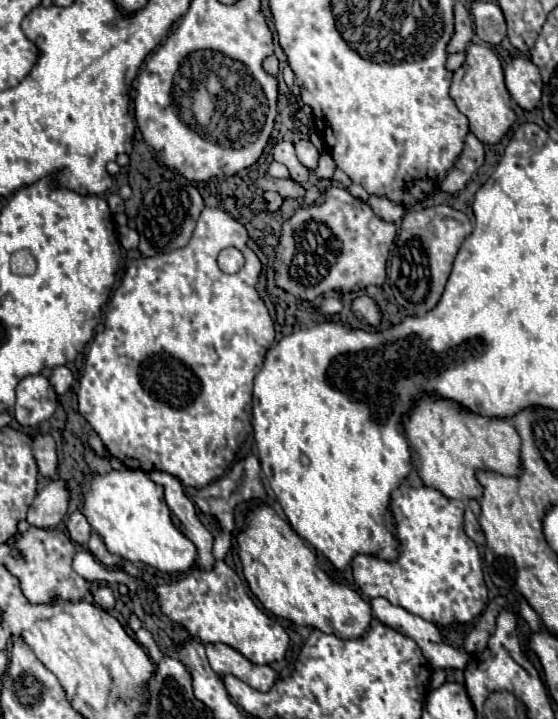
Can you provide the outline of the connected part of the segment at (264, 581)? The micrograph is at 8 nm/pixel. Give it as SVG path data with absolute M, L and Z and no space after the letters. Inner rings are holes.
M261 504L247 512L243 528L237 534L237 546L245 580L271 614L299 626L319 628L337 638L363 636L371 622L371 606L355 590L333 584L333 580L317 568L317 558L305 540L295 534L289 522L279 518L269 504Z

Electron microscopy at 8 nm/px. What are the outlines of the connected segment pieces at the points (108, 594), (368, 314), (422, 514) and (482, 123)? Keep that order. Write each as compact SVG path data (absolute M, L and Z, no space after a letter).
M97 586L95 592L93 592L93 600L103 608L103 610L113 610L115 608L115 596L109 588L103 588L103 586Z
M359 296L359 298L353 300L353 312L355 312L355 316L363 318L371 326L379 324L379 320L381 320L377 304L371 298L367 298L367 296Z
M401 484L391 496L391 510L397 522L397 538L401 542L401 556L395 562L379 560L373 556L355 556L351 568L355 576L355 584L369 598L387 598L393 606L401 606L407 612L421 616L433 624L455 624L455 622L471 622L487 604L487 586L483 580L481 556L477 552L475 542L465 536L463 516L465 504L461 500L449 500L441 492L421 486L411 488L409 484Z
M471 44L467 50L465 64L455 70L453 82L451 82L451 98L455 100L455 106L461 114L469 120L469 130L483 142L483 144L499 144L503 136L509 132L513 122L517 120L513 108L511 108L511 96L505 88L503 68L497 58L497 54L485 46Z

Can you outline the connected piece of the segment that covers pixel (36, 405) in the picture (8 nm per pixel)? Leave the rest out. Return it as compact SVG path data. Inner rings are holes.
M37 374L27 376L17 386L17 402L15 402L15 420L21 426L39 426L49 420L57 410L57 394L49 382L49 378Z

